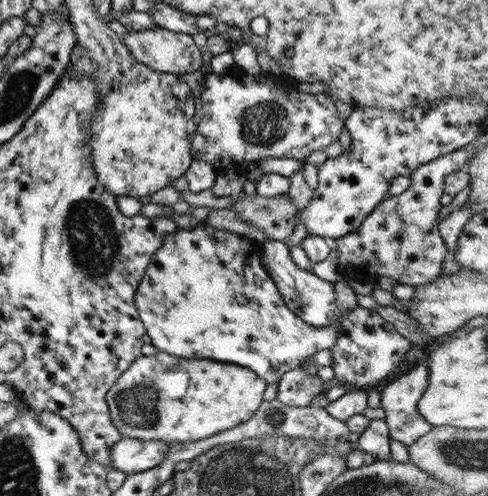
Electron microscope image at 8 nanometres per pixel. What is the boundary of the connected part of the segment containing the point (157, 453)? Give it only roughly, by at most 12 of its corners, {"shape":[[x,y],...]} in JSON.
{"shape":[[121,437],[110,468],[127,476],[149,470],[169,447]]}

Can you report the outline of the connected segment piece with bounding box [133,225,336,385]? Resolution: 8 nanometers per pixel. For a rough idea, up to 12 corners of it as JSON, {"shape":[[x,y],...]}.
{"shape":[[177,228],[133,300],[156,350],[277,383],[336,339],[260,245]]}

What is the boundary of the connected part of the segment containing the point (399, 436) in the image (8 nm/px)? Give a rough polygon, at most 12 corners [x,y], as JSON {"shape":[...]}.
{"shape":[[417,364],[378,386],[391,440],[411,446],[430,424],[417,412],[428,370]]}

